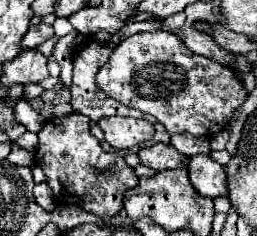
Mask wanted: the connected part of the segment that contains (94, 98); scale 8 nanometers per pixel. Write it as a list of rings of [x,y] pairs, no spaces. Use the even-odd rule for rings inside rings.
[[[89,41],[87,45],[83,45],[75,55],[73,55],[73,85],[71,85],[71,105],[73,105],[73,111],[77,113],[83,113],[87,115],[90,121],[90,132],[95,136],[101,143],[102,148],[107,152],[114,152],[115,149],[111,147],[104,139],[103,131],[97,125],[97,121],[101,117],[109,117],[109,115],[129,115],[129,117],[141,117],[141,119],[147,119],[145,113],[137,111],[137,109],[131,109],[123,103],[117,103],[115,99],[107,97],[97,85],[95,85],[95,75],[97,71],[101,69],[101,65],[109,59],[111,51],[113,51],[115,43],[109,41],[109,43],[97,43],[97,41]]]

